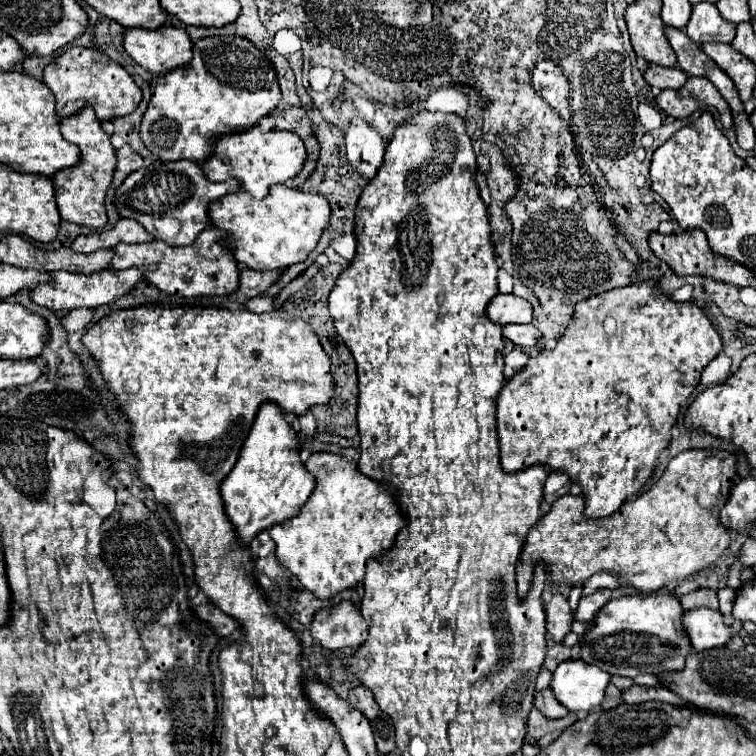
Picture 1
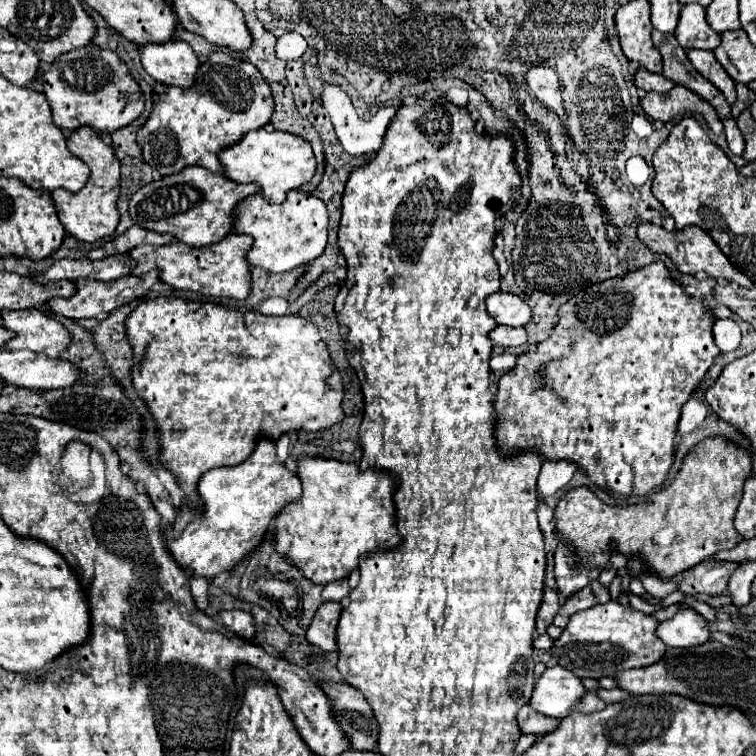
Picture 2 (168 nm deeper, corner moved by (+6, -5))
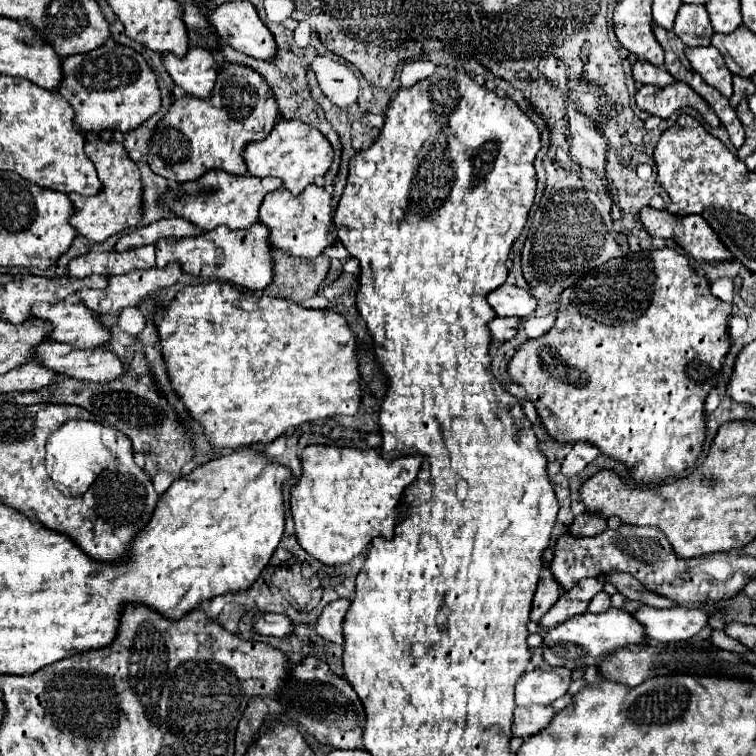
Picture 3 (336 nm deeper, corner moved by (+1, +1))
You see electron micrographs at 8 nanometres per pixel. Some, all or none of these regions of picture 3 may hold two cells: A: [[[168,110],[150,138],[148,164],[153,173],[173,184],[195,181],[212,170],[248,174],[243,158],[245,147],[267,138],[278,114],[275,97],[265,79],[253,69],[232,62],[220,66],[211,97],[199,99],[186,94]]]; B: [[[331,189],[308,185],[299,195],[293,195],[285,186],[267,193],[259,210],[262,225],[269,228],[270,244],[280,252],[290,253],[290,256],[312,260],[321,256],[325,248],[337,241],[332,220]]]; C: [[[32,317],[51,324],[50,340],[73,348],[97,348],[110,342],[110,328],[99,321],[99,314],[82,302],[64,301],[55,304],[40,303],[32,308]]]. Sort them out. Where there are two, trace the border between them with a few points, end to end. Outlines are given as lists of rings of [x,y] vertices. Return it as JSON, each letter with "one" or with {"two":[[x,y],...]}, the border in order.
{"A":"one","B":"one","C":"one"}

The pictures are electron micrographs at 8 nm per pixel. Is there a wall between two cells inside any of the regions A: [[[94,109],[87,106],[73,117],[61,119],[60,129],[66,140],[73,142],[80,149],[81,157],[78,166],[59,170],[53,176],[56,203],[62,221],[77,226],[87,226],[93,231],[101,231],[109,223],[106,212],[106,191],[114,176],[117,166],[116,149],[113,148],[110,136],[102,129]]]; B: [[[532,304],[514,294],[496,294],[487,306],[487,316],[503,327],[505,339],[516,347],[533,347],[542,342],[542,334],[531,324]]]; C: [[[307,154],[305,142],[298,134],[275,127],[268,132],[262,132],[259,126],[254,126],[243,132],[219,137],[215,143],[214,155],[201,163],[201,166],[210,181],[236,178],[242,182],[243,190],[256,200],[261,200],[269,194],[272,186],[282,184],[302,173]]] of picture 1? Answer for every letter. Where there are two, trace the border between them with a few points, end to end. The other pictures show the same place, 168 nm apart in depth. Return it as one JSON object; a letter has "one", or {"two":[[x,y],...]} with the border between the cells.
{"A":"one","B":{"two":[[530,323],[507,323],[503,327]]},"C":"one"}

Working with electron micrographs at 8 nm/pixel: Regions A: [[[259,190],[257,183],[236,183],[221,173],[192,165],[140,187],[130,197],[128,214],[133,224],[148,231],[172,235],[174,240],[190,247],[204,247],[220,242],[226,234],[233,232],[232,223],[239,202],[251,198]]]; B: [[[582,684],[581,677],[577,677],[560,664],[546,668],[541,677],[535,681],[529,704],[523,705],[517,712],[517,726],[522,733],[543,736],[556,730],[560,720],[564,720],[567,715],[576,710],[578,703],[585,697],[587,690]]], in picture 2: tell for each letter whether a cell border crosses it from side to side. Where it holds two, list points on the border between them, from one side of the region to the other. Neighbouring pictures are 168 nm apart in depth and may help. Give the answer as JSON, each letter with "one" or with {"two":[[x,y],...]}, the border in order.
{"A":"one","B":{"two":[[529,703],[533,709],[559,720]]}}

